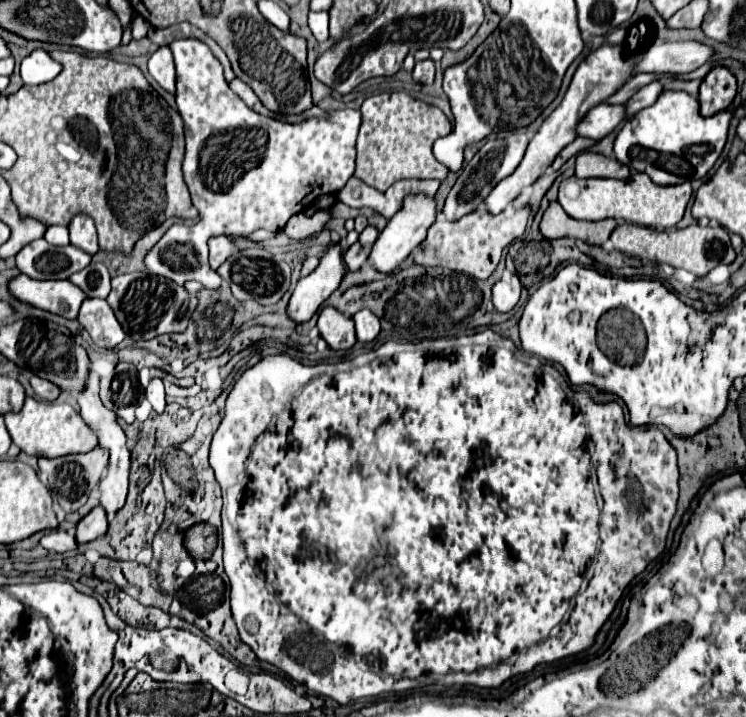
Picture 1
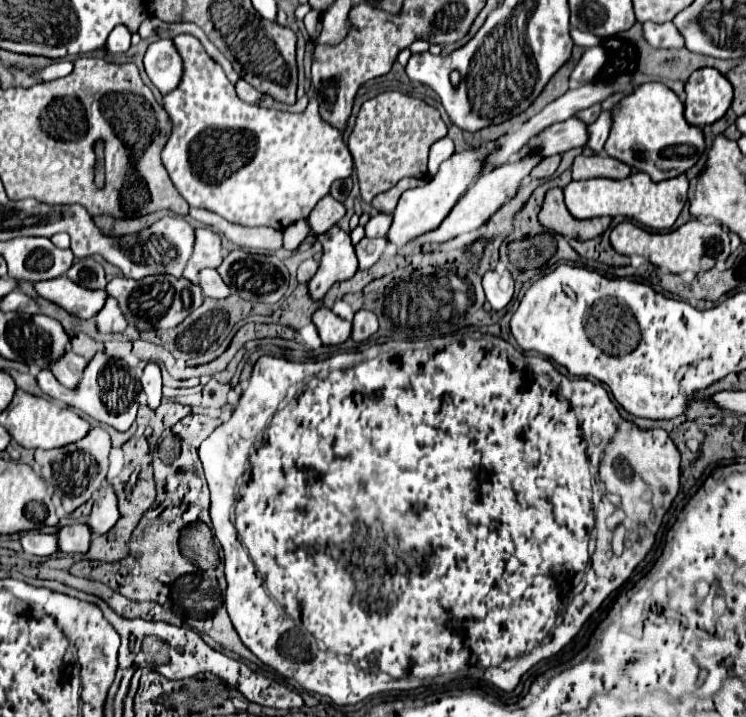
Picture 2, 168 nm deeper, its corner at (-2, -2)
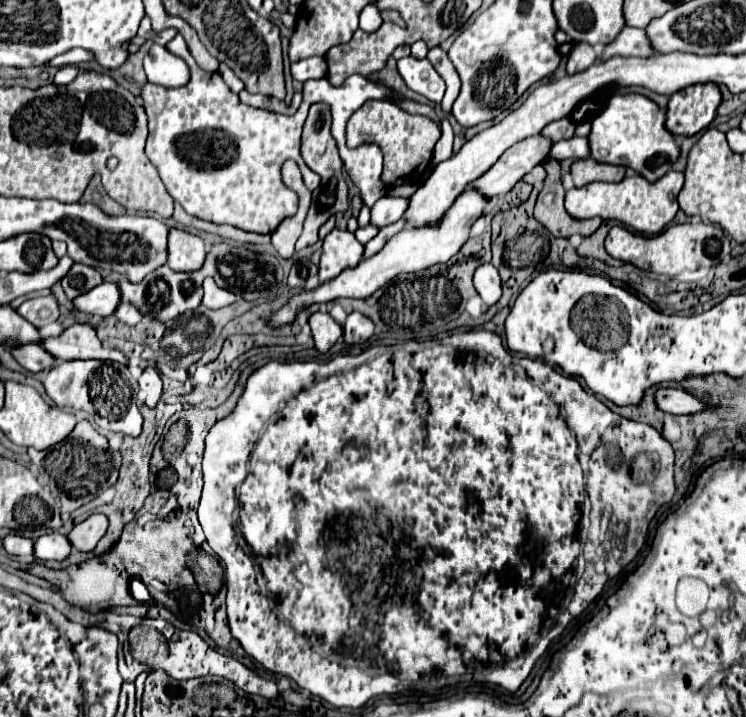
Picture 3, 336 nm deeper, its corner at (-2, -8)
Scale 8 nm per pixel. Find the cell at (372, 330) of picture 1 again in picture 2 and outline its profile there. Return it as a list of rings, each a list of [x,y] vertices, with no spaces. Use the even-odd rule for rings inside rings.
[[[358,311],[354,315],[354,329],[352,329],[352,339],[354,341],[366,341],[378,331],[378,319],[372,315],[372,311]]]

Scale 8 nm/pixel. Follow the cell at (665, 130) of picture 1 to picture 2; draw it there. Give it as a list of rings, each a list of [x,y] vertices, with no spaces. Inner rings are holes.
[[[644,83],[614,107],[614,125],[604,151],[632,169],[648,173],[652,181],[664,181],[692,169],[706,153],[706,139],[702,127],[686,121],[684,103],[672,89],[662,83]]]

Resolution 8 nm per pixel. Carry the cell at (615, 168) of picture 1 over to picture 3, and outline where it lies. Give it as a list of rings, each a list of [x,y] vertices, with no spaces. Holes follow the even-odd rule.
[[[580,159],[572,163],[572,179],[576,187],[594,183],[594,181],[622,181],[626,167],[622,165],[606,165],[606,163],[598,163],[594,159]]]

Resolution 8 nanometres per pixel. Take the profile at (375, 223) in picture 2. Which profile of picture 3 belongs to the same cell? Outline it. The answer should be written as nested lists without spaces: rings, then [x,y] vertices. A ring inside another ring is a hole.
[[[392,195],[380,197],[372,207],[372,223],[376,227],[386,227],[398,221],[408,209],[408,201],[410,201],[408,197],[392,197]]]

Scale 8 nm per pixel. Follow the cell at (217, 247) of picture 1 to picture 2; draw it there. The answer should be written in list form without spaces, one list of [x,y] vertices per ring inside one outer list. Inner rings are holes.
[[[196,229],[196,247],[192,253],[192,259],[188,261],[188,267],[184,271],[184,277],[198,285],[198,273],[206,267],[220,267],[220,261],[224,259],[222,255],[222,241],[220,235],[214,233],[212,229]]]

